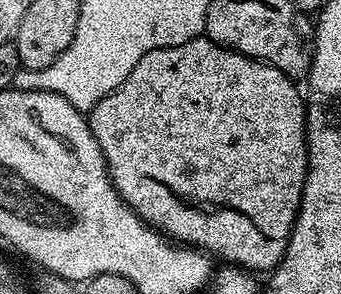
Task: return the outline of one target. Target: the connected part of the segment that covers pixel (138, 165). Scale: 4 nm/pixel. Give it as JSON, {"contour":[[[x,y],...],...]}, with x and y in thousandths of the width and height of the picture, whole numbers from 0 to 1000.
{"contour":[[[581,129],[554,136],[548,146],[528,150],[525,156],[490,156],[487,163],[443,170],[431,184],[419,184],[419,197],[408,197],[396,238],[384,238],[384,252],[337,303],[337,310],[326,320],[314,320],[314,333],[302,333],[273,364],[270,381],[258,384],[255,405],[261,412],[261,439],[279,456],[279,469],[290,483],[290,497],[308,527],[308,561],[320,571],[320,599],[331,612],[337,646],[355,663],[355,677],[364,680],[367,690],[381,694],[387,707],[402,718],[402,738],[431,752],[440,769],[460,779],[463,789],[484,793],[499,816],[516,827],[610,857],[616,871],[633,878],[639,888],[657,891],[674,905],[692,905],[721,929],[757,932],[754,925],[777,925],[774,932],[789,932],[809,912],[812,895],[824,888],[830,864],[842,850],[842,830],[859,793],[859,772],[865,769],[871,718],[877,714],[883,677],[889,673],[889,633],[894,629],[894,609],[906,588],[906,500],[900,497],[900,469],[894,466],[894,371],[900,364],[900,340],[889,323],[886,303],[880,313],[868,293],[871,286],[856,262],[830,252],[806,224],[777,218],[771,207],[751,204],[733,190],[718,190],[707,177],[689,177],[677,163],[654,163],[619,133]]]}

